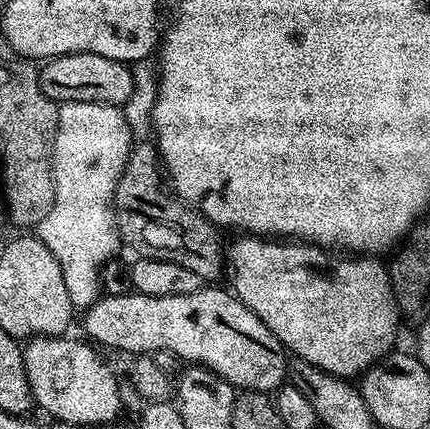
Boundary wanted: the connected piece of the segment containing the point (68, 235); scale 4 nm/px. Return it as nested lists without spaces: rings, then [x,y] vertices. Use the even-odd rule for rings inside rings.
[[[62,103],[57,108],[57,132],[55,133],[55,141],[53,142],[53,158],[51,166],[53,168],[53,188],[55,189],[55,201],[51,213],[47,213],[47,217],[43,217],[43,221],[39,224],[39,238],[43,245],[47,247],[55,257],[55,261],[59,261],[59,269],[63,269],[63,281],[67,284],[67,297],[71,297],[71,305],[74,309],[88,309],[97,302],[102,294],[101,273],[106,263],[114,258],[113,255],[119,248],[119,236],[117,234],[117,216],[113,214],[113,198],[115,197],[115,189],[119,185],[119,177],[123,173],[123,169],[129,160],[129,153],[134,146],[135,138],[129,132],[129,123],[125,120],[125,115],[120,106],[111,103]]]

